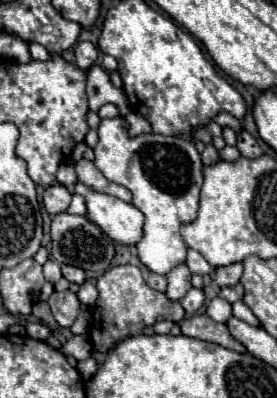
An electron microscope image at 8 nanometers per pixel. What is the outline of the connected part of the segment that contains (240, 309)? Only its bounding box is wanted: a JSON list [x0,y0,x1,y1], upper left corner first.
[232,301,260,327]

